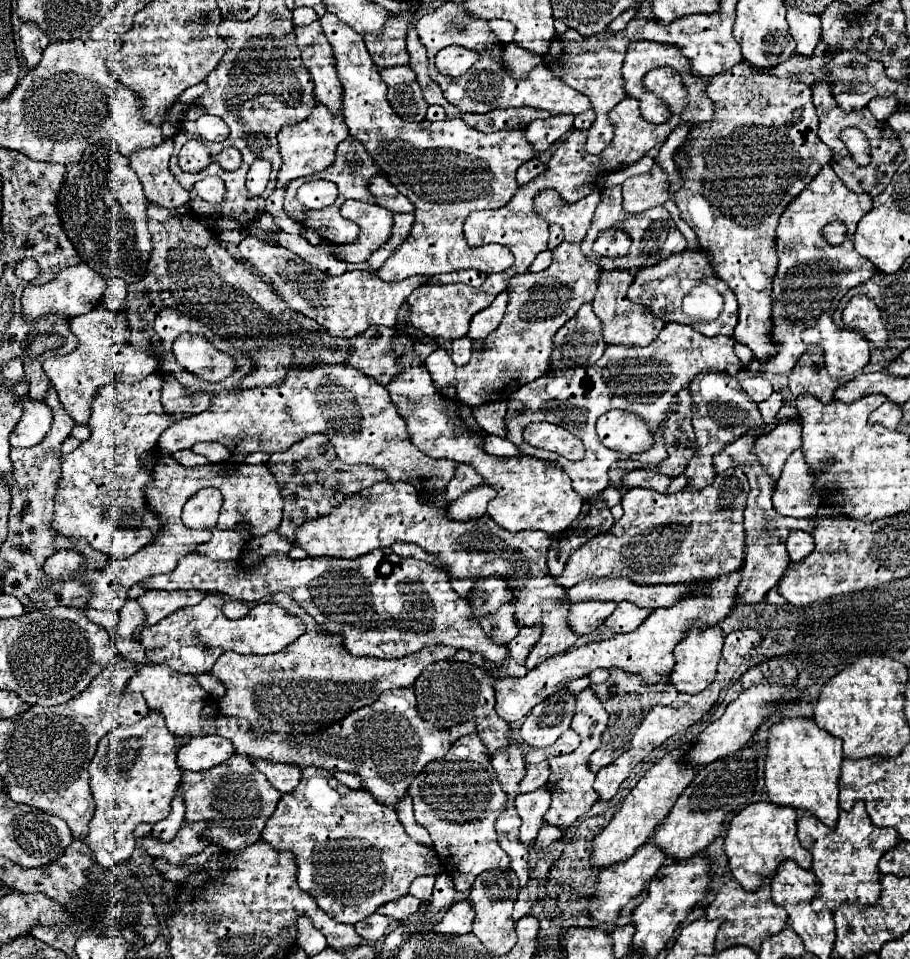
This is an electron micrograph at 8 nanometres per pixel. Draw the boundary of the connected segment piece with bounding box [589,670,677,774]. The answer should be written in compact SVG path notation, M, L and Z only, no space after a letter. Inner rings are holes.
M611 670L611 676L601 684L591 684L591 690L597 692L597 696L601 698L605 710L609 712L609 724L603 732L601 746L589 758L589 768L595 774L603 766L613 764L623 754L623 750L627 750L637 726L643 722L645 714L651 708L667 706L669 702L673 702L677 698L677 690L673 690L671 680L661 680L661 682L657 682L657 686L645 686L643 682L637 682L637 678L629 678L629 674L625 674L623 670ZM667 696L669 696L669 702L667 702Z

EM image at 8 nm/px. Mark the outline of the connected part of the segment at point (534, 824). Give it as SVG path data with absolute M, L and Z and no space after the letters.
M537 788L535 792L529 792L529 794L519 794L517 796L517 812L523 820L523 826L521 826L521 842L531 848L533 846L533 840L539 832L539 826L541 826L541 818L543 814L549 810L549 804L551 804L551 794L547 788Z

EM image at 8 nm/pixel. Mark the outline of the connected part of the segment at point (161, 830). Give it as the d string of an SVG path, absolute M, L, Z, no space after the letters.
M175 796L171 814L169 814L165 820L161 820L161 822L157 822L157 824L153 826L153 836L155 836L157 840L161 840L161 842L171 842L171 840L175 838L179 826L181 826L183 814L185 814L185 806L183 806L183 802L181 802L181 796Z

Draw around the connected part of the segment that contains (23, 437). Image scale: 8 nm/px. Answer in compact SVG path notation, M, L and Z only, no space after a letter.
M21 398L19 406L23 408L23 416L11 432L11 446L29 448L39 444L51 428L51 410L45 402L33 398Z

